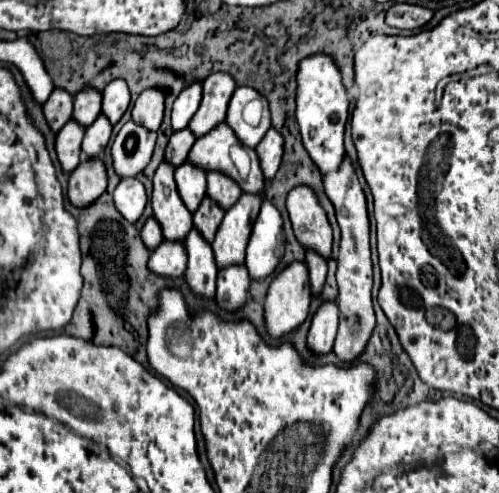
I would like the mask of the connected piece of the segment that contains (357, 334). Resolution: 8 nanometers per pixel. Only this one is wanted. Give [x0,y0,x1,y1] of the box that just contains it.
[324,156,376,362]

